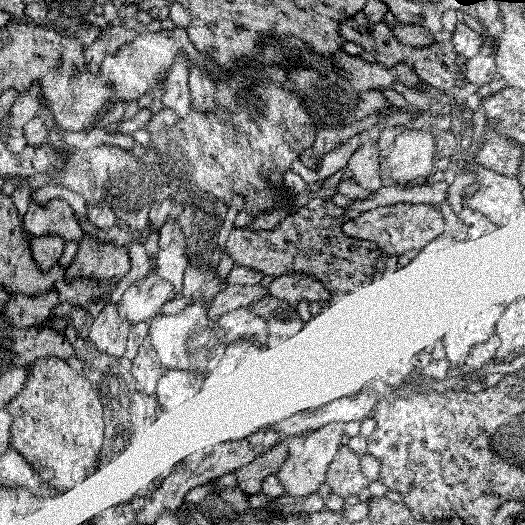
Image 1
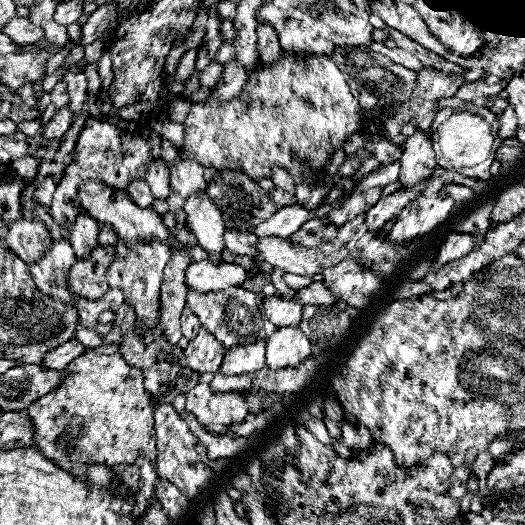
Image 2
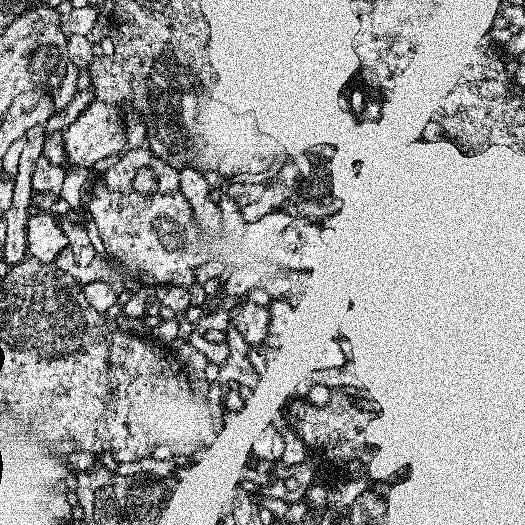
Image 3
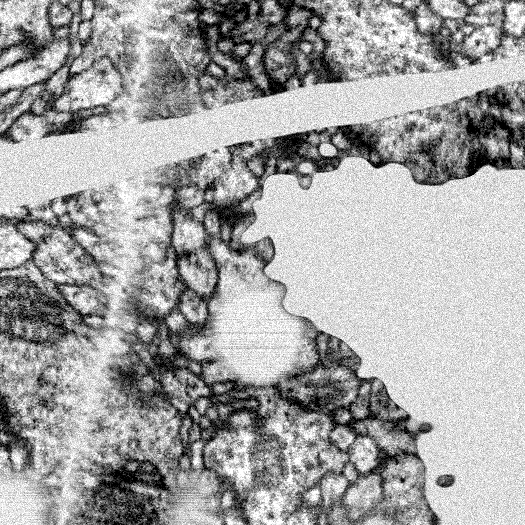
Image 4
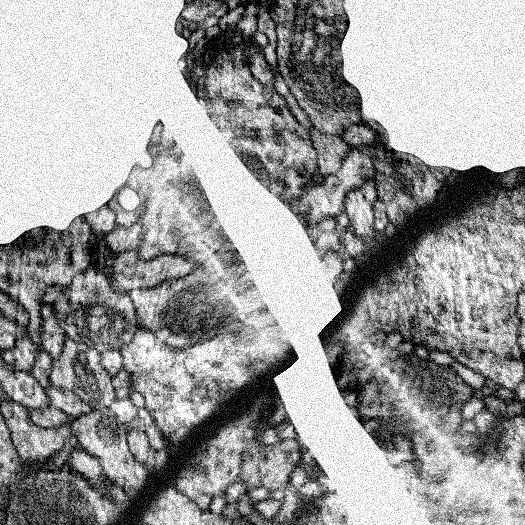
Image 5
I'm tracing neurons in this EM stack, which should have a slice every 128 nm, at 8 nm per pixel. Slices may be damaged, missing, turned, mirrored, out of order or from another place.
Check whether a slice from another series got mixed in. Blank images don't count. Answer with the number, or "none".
none

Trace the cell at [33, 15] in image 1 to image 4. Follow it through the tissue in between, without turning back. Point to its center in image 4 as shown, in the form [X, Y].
[443, 3]

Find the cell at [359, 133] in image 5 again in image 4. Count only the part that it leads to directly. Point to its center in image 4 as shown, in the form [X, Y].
[187, 197]

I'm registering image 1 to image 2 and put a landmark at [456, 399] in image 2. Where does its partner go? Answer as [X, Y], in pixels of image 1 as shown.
[480, 467]

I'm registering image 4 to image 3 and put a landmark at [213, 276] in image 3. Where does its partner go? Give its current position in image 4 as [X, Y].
[207, 324]

